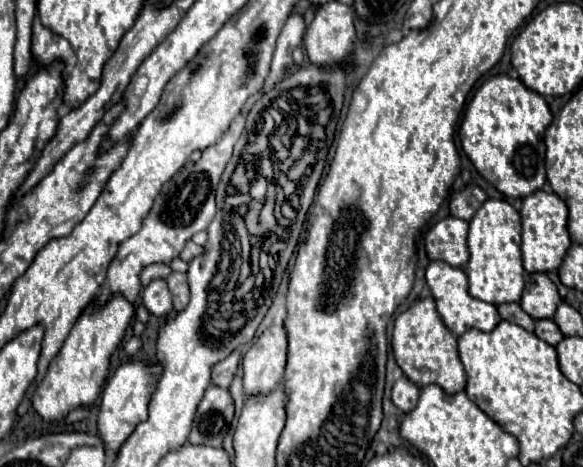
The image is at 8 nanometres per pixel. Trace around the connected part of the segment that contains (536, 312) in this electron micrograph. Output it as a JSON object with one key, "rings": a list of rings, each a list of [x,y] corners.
{"rings":[[[533,272],[525,278],[525,290],[521,296],[521,308],[535,320],[553,318],[561,296],[557,286],[549,280],[547,274]]]}

